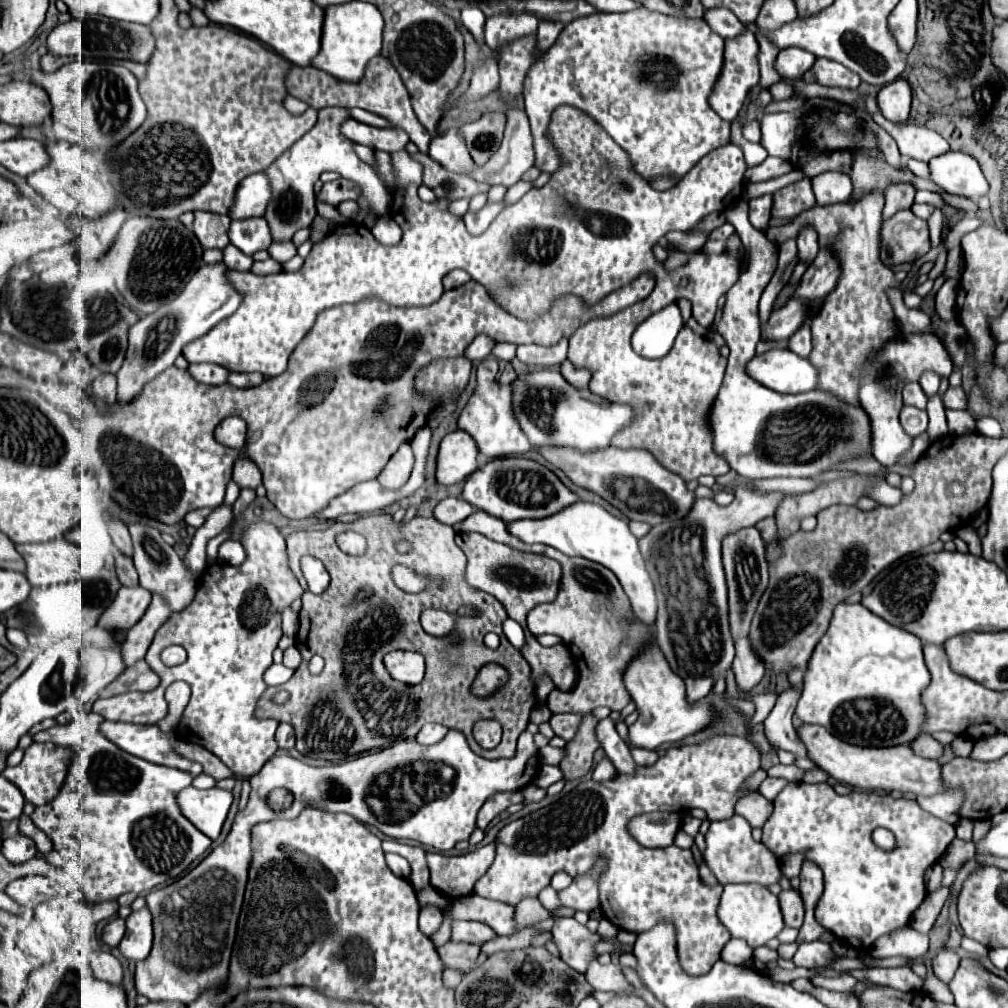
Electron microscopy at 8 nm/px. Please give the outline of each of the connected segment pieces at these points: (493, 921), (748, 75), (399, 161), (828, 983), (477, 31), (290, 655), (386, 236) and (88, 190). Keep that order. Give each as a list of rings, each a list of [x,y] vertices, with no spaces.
[[[476,894],[452,902],[450,916],[454,920],[476,920],[488,924],[498,936],[512,936],[520,932],[516,926],[516,910],[510,904],[480,898]]]
[[[744,30],[744,34],[740,38],[734,40],[726,40],[726,50],[724,50],[724,68],[722,74],[716,82],[716,88],[710,96],[710,106],[714,108],[714,112],[722,118],[722,120],[733,121],[740,108],[744,106],[744,100],[748,98],[750,90],[758,84],[760,80],[760,72],[758,72],[758,62],[756,62],[756,54],[758,54],[758,40],[754,38],[752,32]]]
[[[400,150],[400,152],[392,154],[392,166],[394,166],[394,174],[396,174],[400,184],[408,184],[408,182],[420,184],[422,166],[416,160],[412,160],[406,150]]]
[[[847,972],[842,973],[838,978],[827,978],[817,975],[811,979],[814,986],[826,988],[837,992],[851,992],[857,980]]]
[[[464,8],[460,20],[476,36],[478,42],[484,42],[484,20],[486,20],[486,16],[480,10],[476,10],[476,8]]]
[[[290,646],[284,650],[284,664],[288,668],[294,668],[294,670],[302,664],[302,656],[300,656],[300,650],[296,646]]]
[[[380,216],[378,218],[378,222],[372,226],[372,234],[384,246],[394,246],[402,238],[400,226],[392,218],[388,218],[388,216]]]
[[[56,142],[48,146],[50,150],[50,164],[44,170],[38,170],[34,174],[30,174],[26,180],[28,184],[50,204],[54,204],[56,208],[60,208],[62,212],[70,214],[70,216],[84,216],[88,220],[100,220],[102,216],[110,214],[112,208],[116,208],[116,198],[110,186],[102,184],[84,164],[82,158],[84,152],[74,144],[64,144],[64,142]]]

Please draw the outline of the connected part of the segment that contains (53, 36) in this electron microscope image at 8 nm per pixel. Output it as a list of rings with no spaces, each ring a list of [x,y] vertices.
[[[68,20],[48,34],[48,52],[52,56],[78,56],[84,48],[84,24]]]

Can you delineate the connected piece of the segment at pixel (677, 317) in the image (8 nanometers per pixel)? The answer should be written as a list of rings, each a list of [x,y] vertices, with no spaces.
[[[668,304],[636,328],[632,334],[632,348],[644,358],[662,358],[670,352],[682,326],[684,322],[678,304]]]

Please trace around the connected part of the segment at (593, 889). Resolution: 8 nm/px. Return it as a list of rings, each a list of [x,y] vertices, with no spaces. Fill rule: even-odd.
[[[598,862],[594,872],[576,876],[574,882],[566,890],[558,892],[560,904],[568,906],[572,910],[584,910],[584,912],[598,908],[600,906],[600,902],[598,902],[598,876],[602,874],[602,870],[604,870],[604,862]]]

